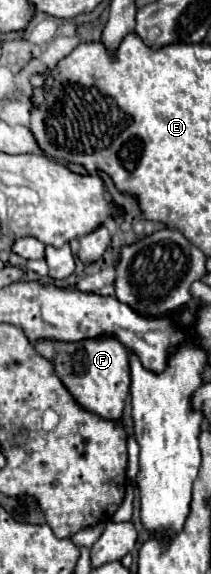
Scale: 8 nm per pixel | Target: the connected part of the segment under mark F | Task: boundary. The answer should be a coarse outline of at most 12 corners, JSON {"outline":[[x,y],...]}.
{"outline":[[114,335],[36,339],[82,407],[120,419],[128,349]]}

